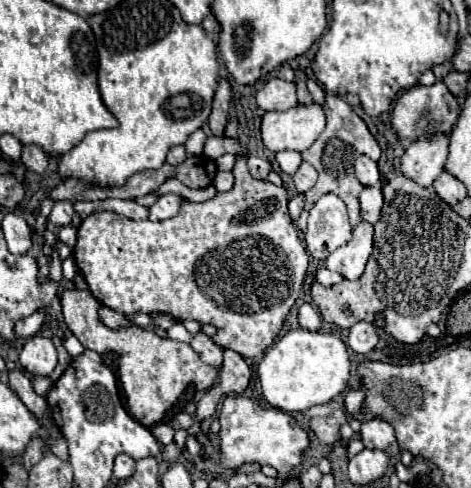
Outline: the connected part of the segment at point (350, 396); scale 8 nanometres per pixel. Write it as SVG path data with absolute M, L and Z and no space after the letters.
M356 387L356 389L348 391L348 393L346 393L346 401L344 401L344 403L346 403L348 413L350 413L350 415L354 415L356 411L360 411L362 401L364 401L364 389L362 389L362 387Z

